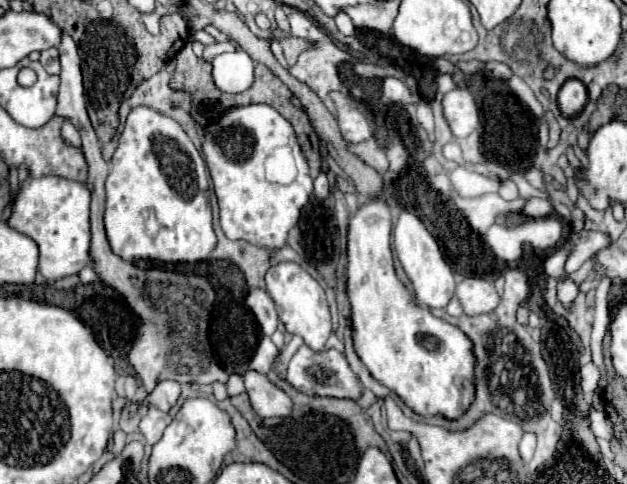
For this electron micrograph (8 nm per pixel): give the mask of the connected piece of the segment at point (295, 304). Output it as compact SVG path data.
M285 261L269 267L265 275L265 283L267 283L267 293L275 301L279 319L285 325L285 329L293 335L301 335L305 339L305 345L309 345L313 351L321 351L325 347L327 337L333 331L323 287L301 265L293 261Z

